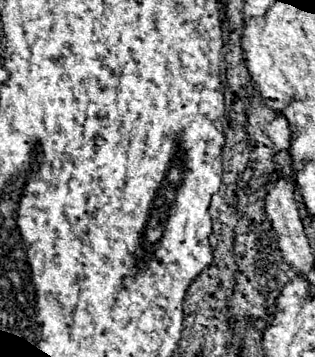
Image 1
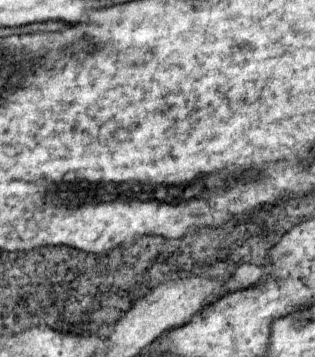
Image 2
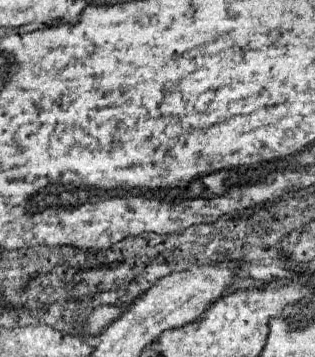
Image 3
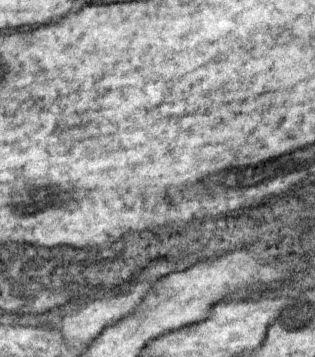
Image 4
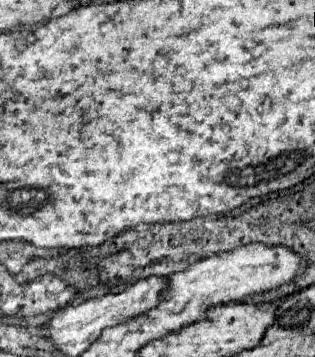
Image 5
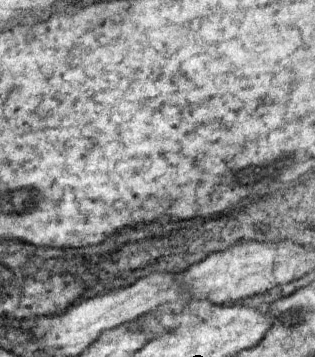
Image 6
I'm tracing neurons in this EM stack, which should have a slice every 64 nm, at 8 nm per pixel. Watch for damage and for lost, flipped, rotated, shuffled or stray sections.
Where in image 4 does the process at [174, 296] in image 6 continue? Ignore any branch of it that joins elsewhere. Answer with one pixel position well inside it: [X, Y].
[81, 329]

